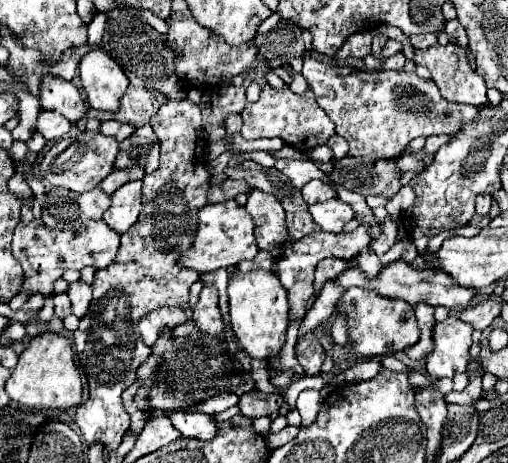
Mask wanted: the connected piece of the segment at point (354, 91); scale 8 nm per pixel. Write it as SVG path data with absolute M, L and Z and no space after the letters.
M304 51L302 59L302 75L312 87L320 107L336 123L336 133L350 143L350 157L400 157L412 139L440 133L452 137L464 121L478 117L478 107L446 101L434 81L424 81L416 73L366 73L352 67L330 67L314 59L310 51Z

